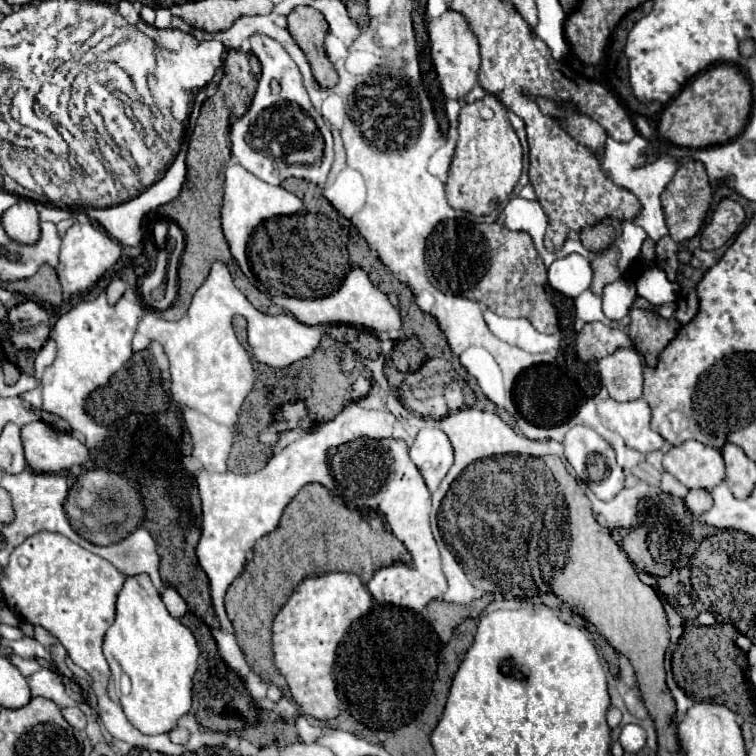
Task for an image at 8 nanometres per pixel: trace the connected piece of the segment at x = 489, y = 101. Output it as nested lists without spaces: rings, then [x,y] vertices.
[[[487,94],[479,102],[463,104],[459,114],[457,148],[445,184],[449,206],[475,216],[495,212],[503,202],[509,200],[513,188],[517,186],[523,166],[521,162],[523,150],[507,118],[507,108],[493,94]]]

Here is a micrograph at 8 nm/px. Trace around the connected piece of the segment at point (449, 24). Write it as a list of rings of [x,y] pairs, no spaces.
[[[447,10],[441,18],[431,20],[429,24],[429,44],[431,44],[431,60],[437,72],[437,80],[441,92],[447,100],[465,100],[465,96],[477,84],[479,72],[479,42],[477,36],[469,30],[465,18],[453,10]]]

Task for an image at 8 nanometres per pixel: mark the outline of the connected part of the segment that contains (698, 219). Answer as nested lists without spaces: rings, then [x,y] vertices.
[[[679,158],[679,168],[677,168],[673,180],[661,192],[661,204],[663,204],[665,218],[667,218],[667,228],[669,228],[670,237],[675,242],[691,240],[701,230],[701,224],[703,224],[705,214],[711,204],[711,196],[713,194],[711,194],[705,166],[693,158]]]

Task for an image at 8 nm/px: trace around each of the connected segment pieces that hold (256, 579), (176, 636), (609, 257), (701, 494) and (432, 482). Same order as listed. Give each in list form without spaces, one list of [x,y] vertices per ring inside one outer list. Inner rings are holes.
[[[307,484],[285,508],[277,530],[265,534],[255,544],[255,556],[245,566],[243,574],[229,586],[225,594],[225,610],[235,628],[235,638],[245,654],[247,664],[265,682],[275,684],[283,694],[287,692],[285,678],[273,664],[271,622],[283,608],[293,588],[307,576],[323,576],[325,572],[353,572],[367,584],[377,568],[395,562],[411,564],[407,548],[385,532],[381,514],[369,510],[359,512],[349,508],[339,496],[333,496],[323,484]]]
[[[147,574],[131,576],[117,598],[117,618],[105,634],[103,644],[119,704],[127,720],[147,736],[169,734],[177,720],[191,710],[193,676],[197,672],[199,648],[187,626],[173,618]]]
[[[607,248],[599,254],[595,254],[593,262],[593,284],[591,284],[591,292],[601,296],[603,288],[615,280],[621,278],[621,272],[617,268],[617,252],[615,248]]]
[[[689,490],[687,498],[685,498],[685,506],[697,518],[701,512],[707,512],[713,506],[713,498],[707,490]]]
[[[425,426],[419,430],[409,456],[419,468],[429,492],[435,492],[453,464],[453,446],[441,428]]]

